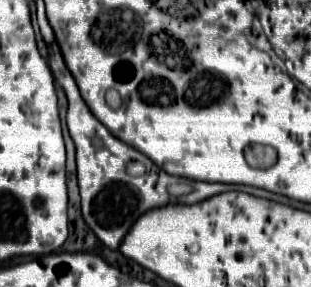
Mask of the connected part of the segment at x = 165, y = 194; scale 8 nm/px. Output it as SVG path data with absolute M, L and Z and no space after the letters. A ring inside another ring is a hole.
M49 41L47 45L49 45L49 67L53 71L53 77L65 89L65 95L69 99L67 127L69 127L71 139L75 141L75 149L77 149L77 179L79 179L79 189L81 189L81 215L85 223L93 229L93 233L109 249L117 249L121 245L129 227L147 209L161 207L167 203L199 203L203 199L209 199L213 195L227 191L227 185L223 183L203 183L203 181L191 181L191 179L169 175L163 169L159 169L147 155L135 151L131 145L113 137L95 119L95 115L89 111L83 97L79 95L75 79L65 67L57 41ZM129 161L141 161L147 167L145 177L131 177L127 173ZM177 191L181 193L177 195Z

